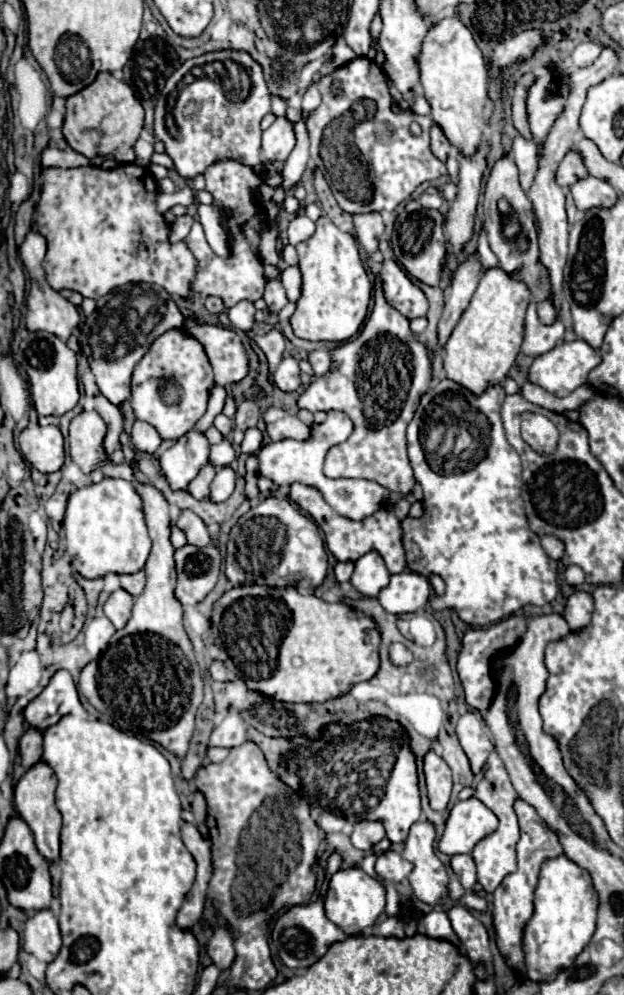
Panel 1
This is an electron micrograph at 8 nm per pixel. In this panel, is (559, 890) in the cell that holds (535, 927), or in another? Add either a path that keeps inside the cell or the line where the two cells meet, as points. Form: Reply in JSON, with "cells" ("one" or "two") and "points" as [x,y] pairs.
{"cells":"one","points":[[544,908]]}

